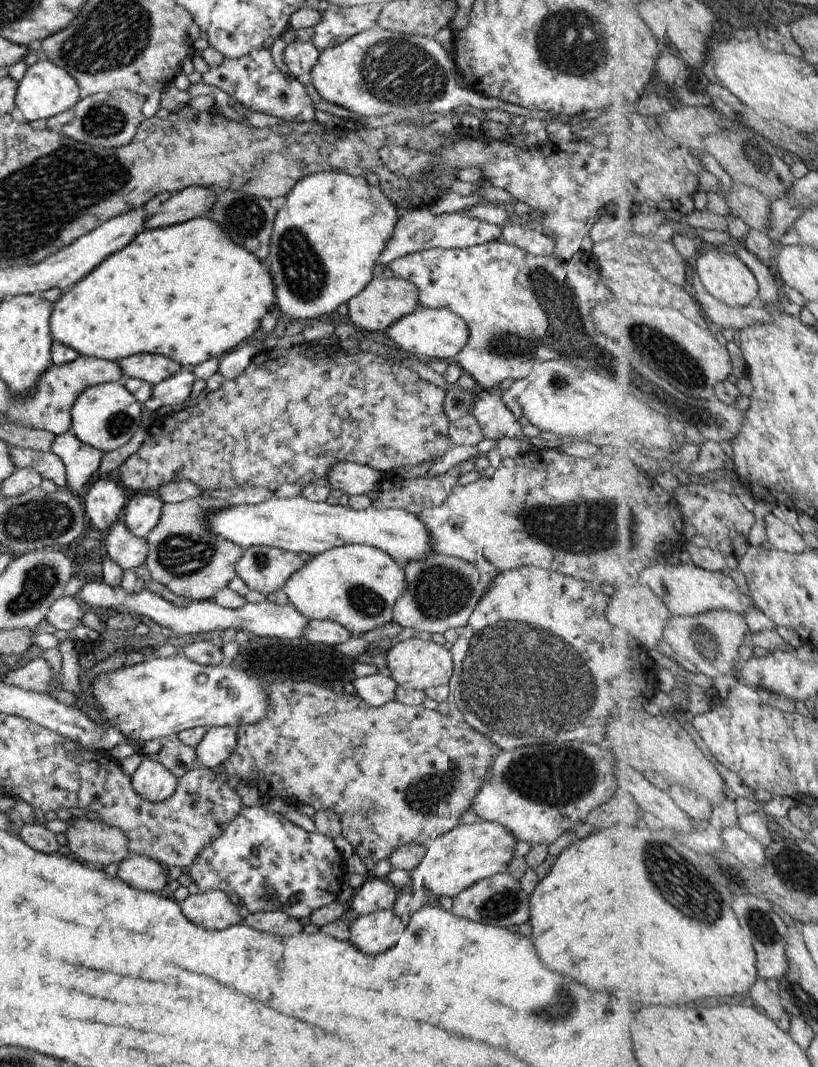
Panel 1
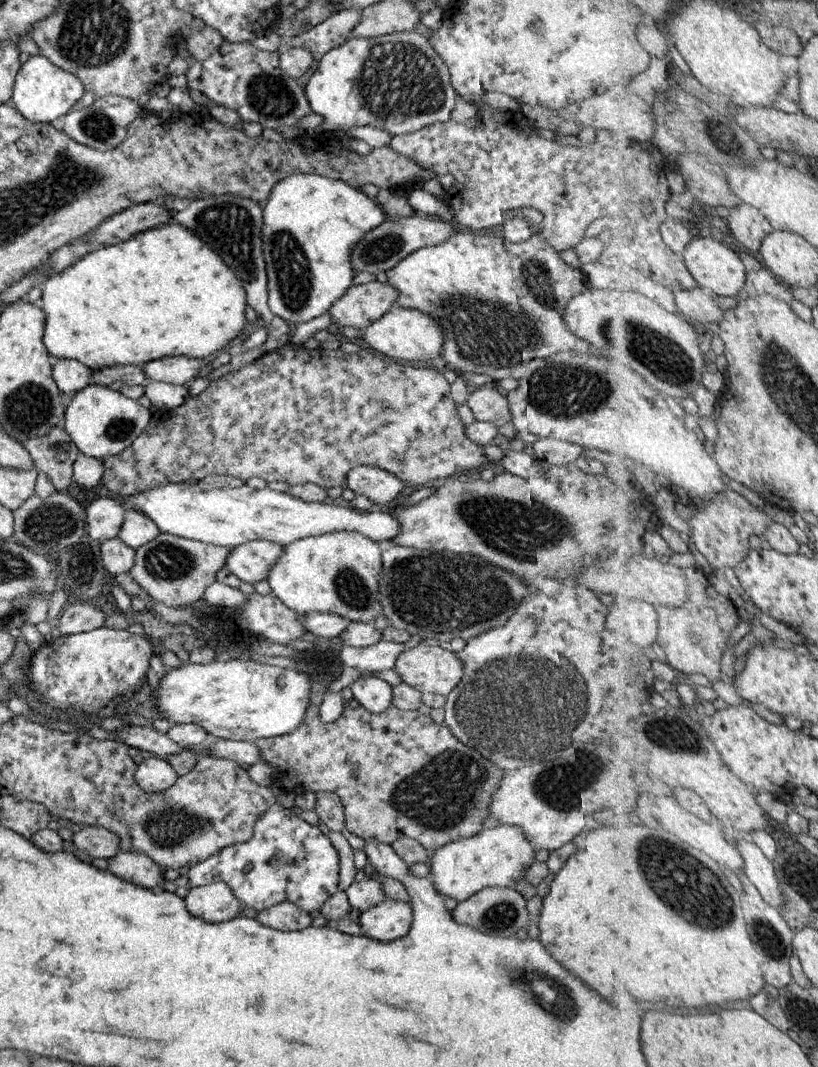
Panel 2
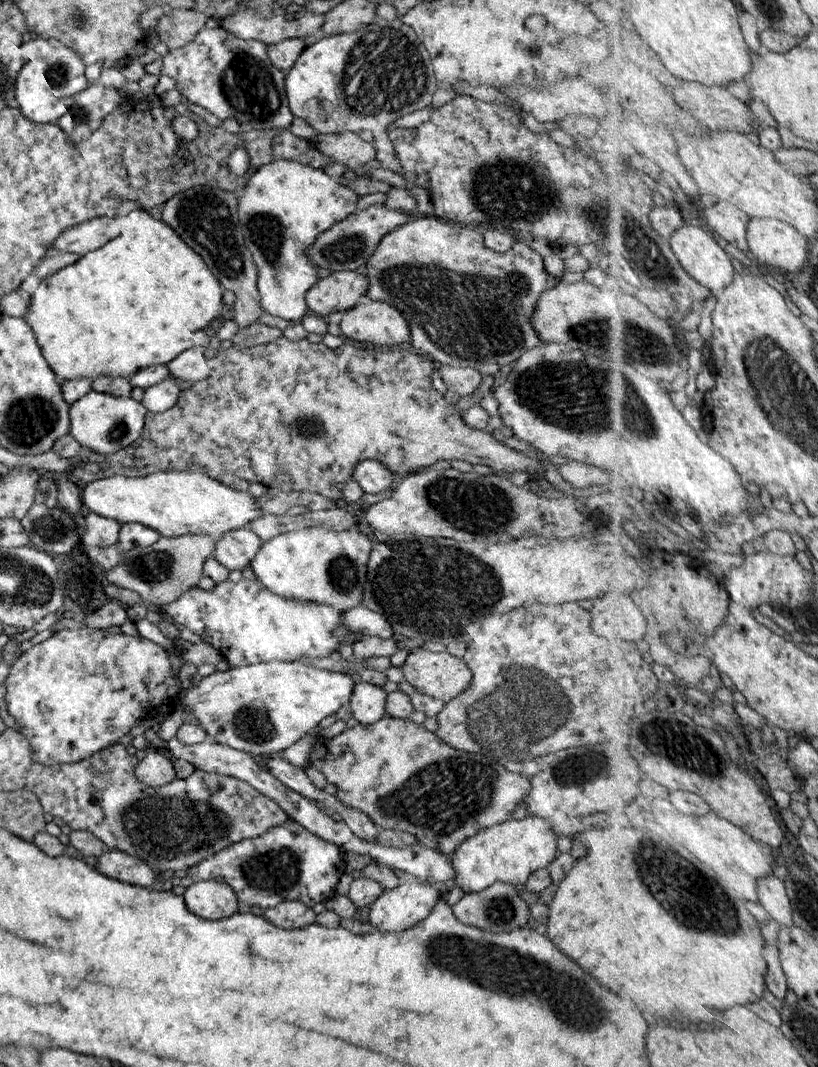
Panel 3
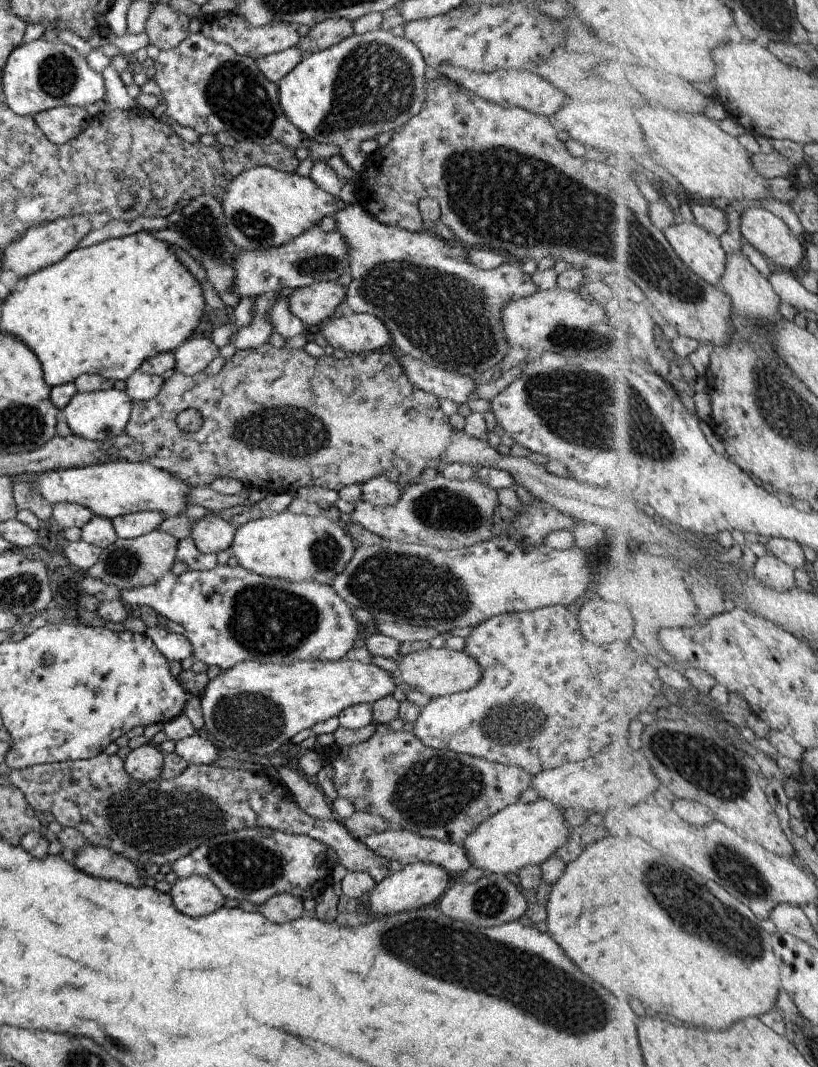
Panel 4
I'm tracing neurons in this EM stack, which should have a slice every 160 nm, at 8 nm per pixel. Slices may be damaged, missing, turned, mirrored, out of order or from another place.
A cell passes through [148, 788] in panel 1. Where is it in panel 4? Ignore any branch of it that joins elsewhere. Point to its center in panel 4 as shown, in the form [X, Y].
[145, 763]

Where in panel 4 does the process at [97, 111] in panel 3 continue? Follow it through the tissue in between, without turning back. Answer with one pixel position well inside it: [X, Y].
[63, 124]

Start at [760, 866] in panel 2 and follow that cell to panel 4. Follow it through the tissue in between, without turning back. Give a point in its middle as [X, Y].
[790, 919]

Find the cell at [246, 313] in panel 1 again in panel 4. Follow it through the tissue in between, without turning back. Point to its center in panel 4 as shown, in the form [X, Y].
[105, 309]

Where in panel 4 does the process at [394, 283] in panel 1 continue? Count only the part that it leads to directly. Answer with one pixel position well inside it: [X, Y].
[313, 304]

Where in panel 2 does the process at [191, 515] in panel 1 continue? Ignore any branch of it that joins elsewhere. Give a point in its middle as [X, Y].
[176, 571]

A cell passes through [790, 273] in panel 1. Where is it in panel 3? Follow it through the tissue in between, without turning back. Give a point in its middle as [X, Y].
[773, 242]

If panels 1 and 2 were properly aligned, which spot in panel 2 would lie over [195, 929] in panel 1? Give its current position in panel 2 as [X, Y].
[198, 929]

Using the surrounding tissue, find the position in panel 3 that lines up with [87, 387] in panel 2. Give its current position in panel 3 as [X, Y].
[91, 387]

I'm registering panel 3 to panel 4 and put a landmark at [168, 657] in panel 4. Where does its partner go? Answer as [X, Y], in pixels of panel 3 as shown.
[173, 664]

